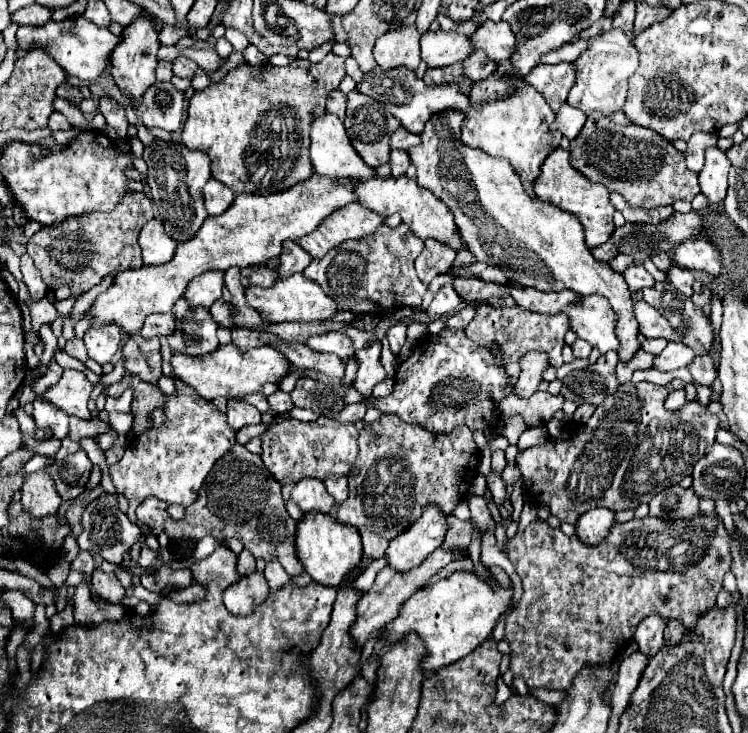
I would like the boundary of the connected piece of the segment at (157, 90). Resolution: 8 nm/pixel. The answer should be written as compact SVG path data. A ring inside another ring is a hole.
M169 80L155 82L141 100L137 100L135 112L147 128L161 128L167 132L175 132L181 128L181 112L183 112L185 96L179 92Z

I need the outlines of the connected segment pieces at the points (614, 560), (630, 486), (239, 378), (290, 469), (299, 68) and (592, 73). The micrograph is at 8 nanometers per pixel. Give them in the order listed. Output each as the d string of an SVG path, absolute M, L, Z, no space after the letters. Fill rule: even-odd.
M699 512L691 520L663 520L663 518L647 516L643 520L633 518L625 524L613 524L613 528L609 530L609 536L599 546L581 544L575 536L565 536L559 528L551 528L547 522L537 518L535 522L531 522L527 526L525 532L517 532L513 538L507 538L507 546L505 546L507 548L505 552L523 582L523 598L521 598L519 606L505 620L505 640L509 642L509 650L511 650L513 678L521 676L529 688L565 690L565 688L569 688L569 680L573 680L573 676L577 674L577 668L581 668L581 664L597 664L597 660L615 660L617 654L621 654L621 650L625 650L627 640L633 638L637 624L649 614L661 614L667 620L679 618L679 620L683 620L687 630L693 628L693 624L697 624L701 612L707 612L709 608L715 606L715 598L717 598L719 590L723 588L723 576L729 572L729 546L731 546L731 536L725 530L721 518L717 514L709 516L705 512Z
M627 382L619 386L613 396L607 396L587 422L567 422L557 438L547 438L545 444L519 452L515 464L523 474L523 486L529 502L547 504L551 514L561 522L575 524L581 512L597 506L613 512L627 508L635 510L643 502L647 504L657 492L669 488L669 484L677 484L683 476L691 476L693 464L705 454L705 448L715 442L719 418L697 400L687 402L677 412L669 412L663 408L665 398L667 390L663 386L651 382Z
M233 342L219 346L215 352L205 356L187 356L187 354L171 354L171 368L173 376L183 380L185 384L193 386L199 396L205 400L215 400L219 396L223 398L237 398L241 394L253 394L261 392L265 382L279 384L279 380L289 372L291 364L273 346L259 346L251 348L247 352L241 352Z
M289 418L261 436L261 458L279 484L295 484L303 478L323 480L329 474L347 476L357 458L357 436L359 432L353 424L341 424L331 418L319 418L315 422Z
M329 52L319 64L311 64L309 60L295 60L285 68L271 64L243 64L241 68L231 70L219 84L211 84L191 96L181 142L189 150L207 154L211 158L211 176L235 194L283 192L313 174L313 166L309 162L309 124L313 118L325 116L325 100L339 88L343 76L345 60L333 52Z
M613 28L599 36L589 38L587 50L573 62L575 66L575 86L567 96L567 104L573 108L589 112L603 112L611 116L619 108L623 108L627 96L627 80L639 66L639 54L633 40L621 32L621 28Z

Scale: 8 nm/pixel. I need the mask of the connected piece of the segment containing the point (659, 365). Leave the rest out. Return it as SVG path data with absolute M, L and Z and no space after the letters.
M669 342L667 348L657 354L653 358L653 368L657 370L677 370L677 368L685 368L693 362L695 354L689 346L681 344L681 342Z

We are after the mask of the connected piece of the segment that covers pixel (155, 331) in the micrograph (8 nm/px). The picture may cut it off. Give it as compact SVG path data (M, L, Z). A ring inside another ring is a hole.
M165 312L165 314L153 314L145 318L143 328L139 330L139 334L143 338L151 338L151 336L169 336L169 332L173 332L175 324L173 324L173 312Z

